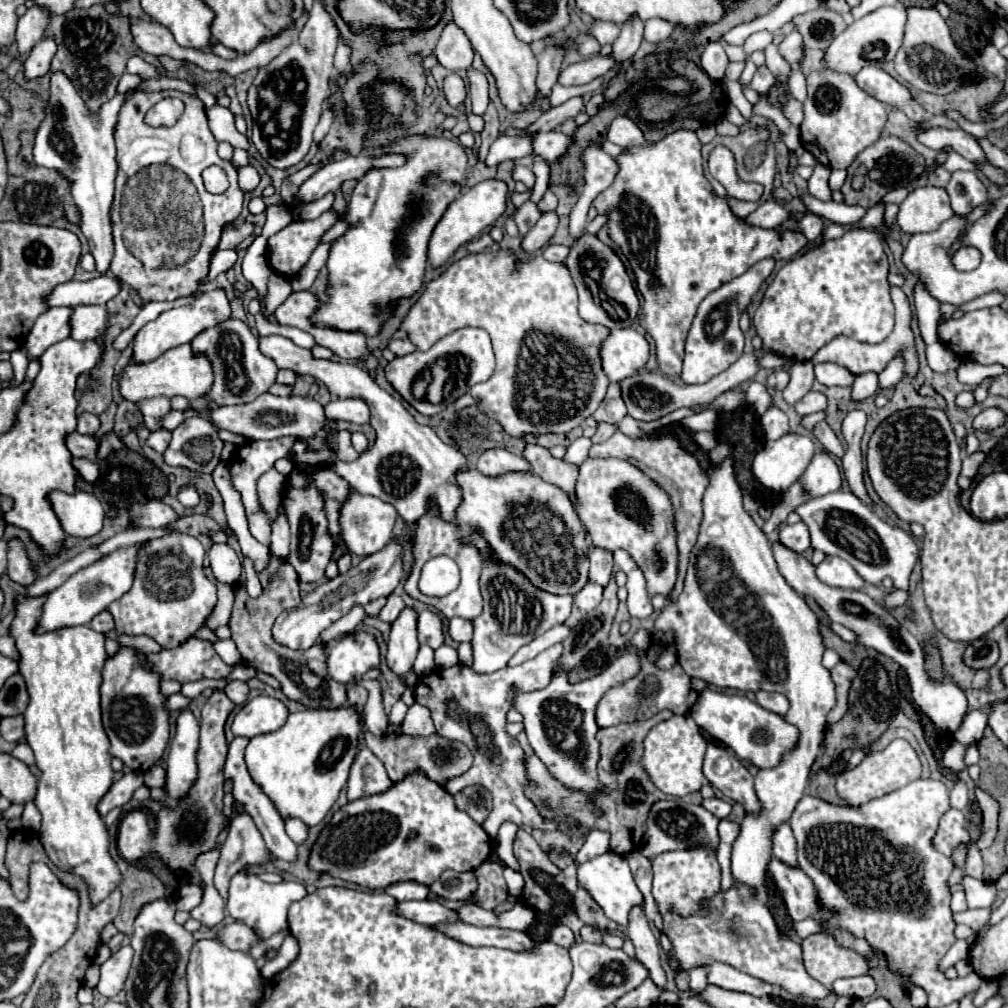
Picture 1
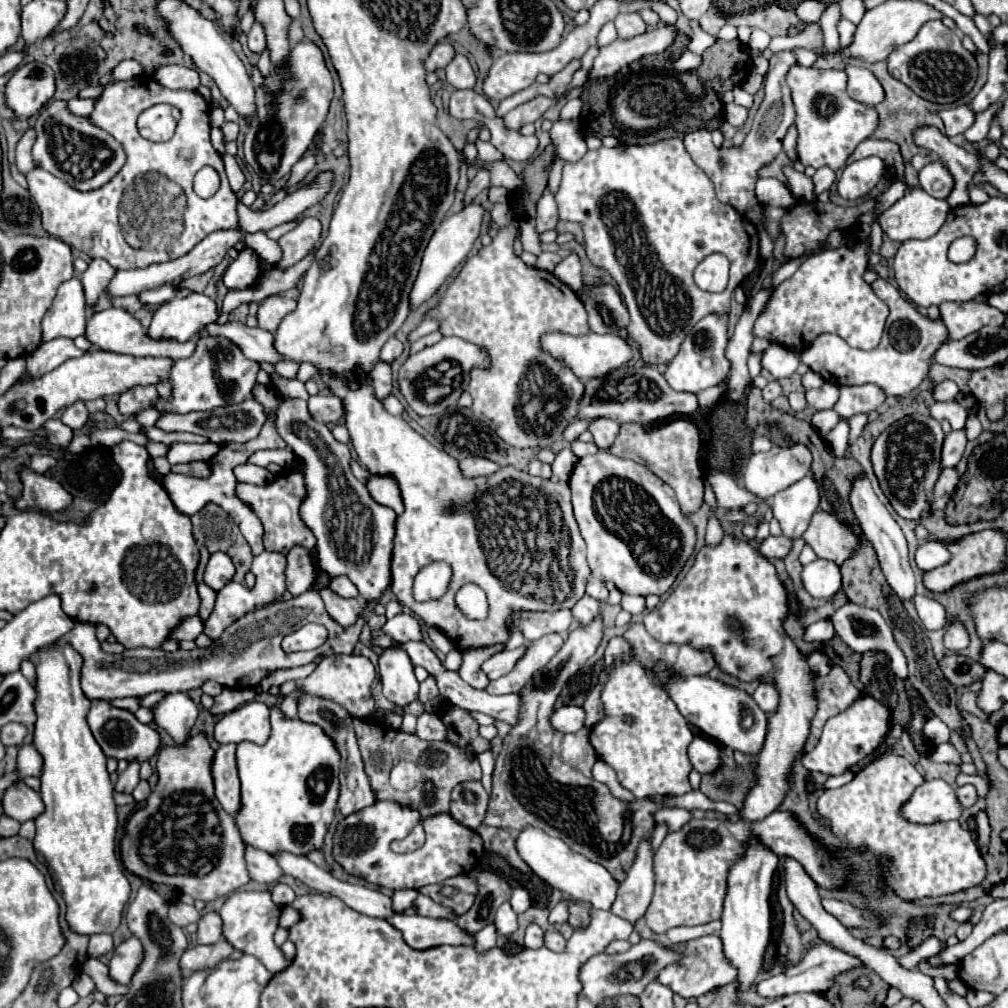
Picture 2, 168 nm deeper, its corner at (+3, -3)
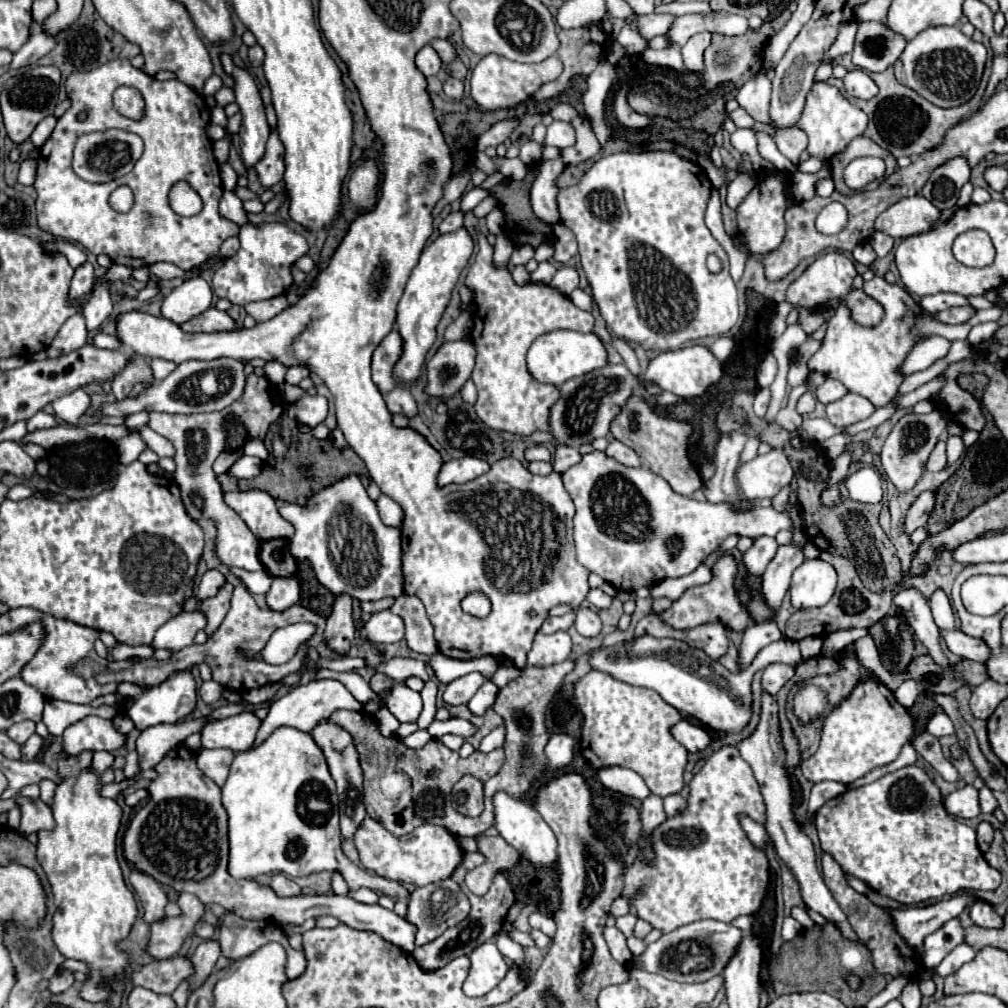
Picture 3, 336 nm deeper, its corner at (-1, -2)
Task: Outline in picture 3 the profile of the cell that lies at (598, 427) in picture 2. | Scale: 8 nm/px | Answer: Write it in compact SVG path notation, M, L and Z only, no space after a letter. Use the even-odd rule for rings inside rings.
M611 439L611 443L609 443L609 447L607 447L605 455L613 457L615 461L619 461L619 463L621 463L621 465L625 465L625 467L641 467L639 457L635 455L635 451L633 451L633 449L629 449L627 445L619 443L617 439Z

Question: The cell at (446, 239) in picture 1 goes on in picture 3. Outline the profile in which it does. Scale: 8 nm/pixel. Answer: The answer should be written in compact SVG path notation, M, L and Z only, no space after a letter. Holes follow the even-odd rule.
M461 227L455 233L439 235L431 245L427 245L419 257L419 263L411 271L409 281L403 291L403 297L399 299L397 319L395 319L397 331L403 339L403 351L401 351L401 359L393 365L393 377L401 385L411 387L421 377L425 355L437 337L437 331L435 331L437 323L441 321L441 315L449 305L451 291L453 291L463 267L469 263L471 253L473 253L471 235L467 229Z

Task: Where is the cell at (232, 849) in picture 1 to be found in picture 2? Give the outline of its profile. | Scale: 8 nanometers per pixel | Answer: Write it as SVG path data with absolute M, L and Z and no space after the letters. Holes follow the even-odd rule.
M245 848L245 862L251 880L259 884L275 884L283 876L283 870L277 866L275 858L259 848Z

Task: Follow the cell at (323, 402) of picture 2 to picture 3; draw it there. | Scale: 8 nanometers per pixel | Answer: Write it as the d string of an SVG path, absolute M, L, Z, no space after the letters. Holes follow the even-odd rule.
M301 395L285 407L285 413L307 427L315 427L327 417L327 399L319 395Z

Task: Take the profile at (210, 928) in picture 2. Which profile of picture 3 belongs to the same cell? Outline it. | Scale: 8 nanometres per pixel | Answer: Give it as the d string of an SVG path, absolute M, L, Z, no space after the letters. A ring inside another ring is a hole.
M205 941L201 943L195 953L191 955L191 963L193 963L193 975L189 977L189 991L201 987L201 983L213 973L215 961L221 955L219 943L217 941Z

